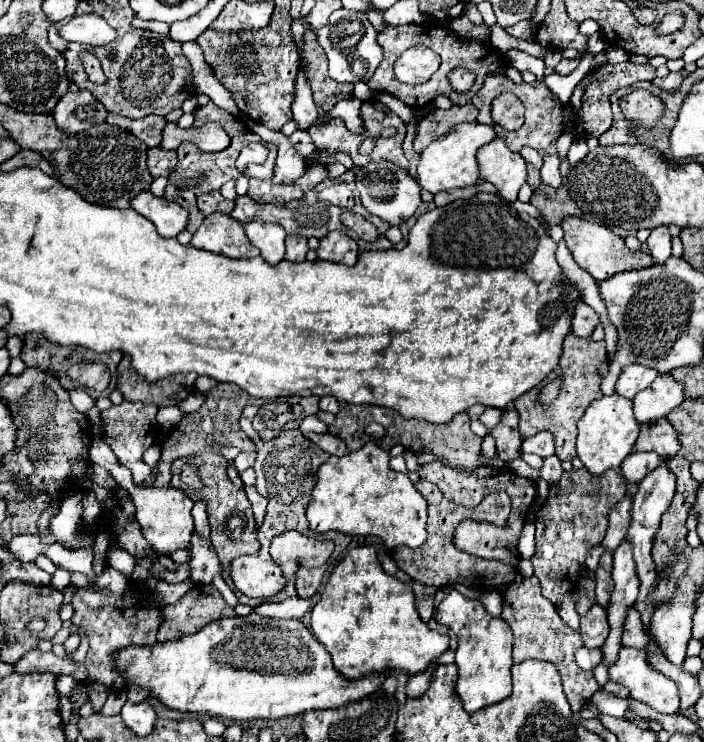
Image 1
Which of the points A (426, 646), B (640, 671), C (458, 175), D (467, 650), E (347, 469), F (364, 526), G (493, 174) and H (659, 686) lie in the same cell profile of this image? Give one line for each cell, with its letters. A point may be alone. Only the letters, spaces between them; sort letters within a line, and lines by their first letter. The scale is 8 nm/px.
A
B H
C
D
E F
G

